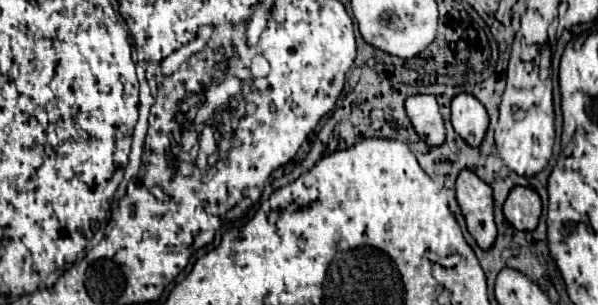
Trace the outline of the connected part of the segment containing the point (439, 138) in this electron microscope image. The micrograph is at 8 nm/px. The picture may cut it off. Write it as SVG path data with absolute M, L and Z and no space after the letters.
M416 94L406 98L408 118L422 140L430 146L440 146L444 142L444 120L438 110L436 96Z

